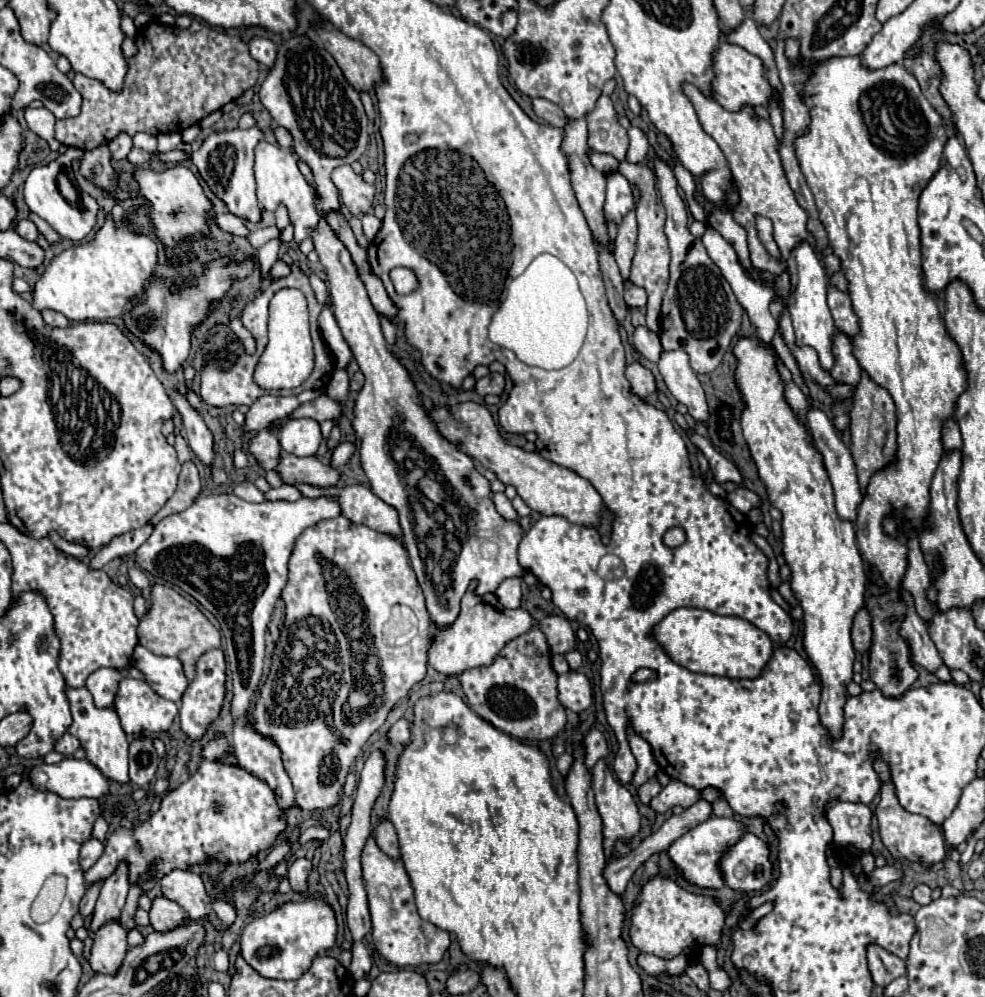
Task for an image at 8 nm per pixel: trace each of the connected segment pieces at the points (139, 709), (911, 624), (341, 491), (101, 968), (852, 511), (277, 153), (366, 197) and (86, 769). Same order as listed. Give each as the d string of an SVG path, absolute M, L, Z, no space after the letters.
M124 676L114 699L114 708L126 734L158 734L172 726L178 708L156 694L146 682Z
M902 590L902 596L906 598L906 604L910 606L906 622L902 624L902 634L906 634L906 640L910 642L910 650L914 650L914 664L918 664L920 668L934 674L940 666L944 666L944 662L928 634L928 626L922 622L922 618L914 610L912 594Z
M294 484L304 498L316 500L320 496L332 498L340 504L342 516L356 524L366 524L378 532L400 536L398 514L392 506L384 504L370 488L366 486L346 486L346 488L320 488L310 484Z
M108 922L94 936L90 966L96 974L114 976L120 970L126 952L128 952L128 942L124 928L120 926L120 922Z
M812 408L808 412L808 428L812 432L812 438L814 438L814 444L816 448L822 452L824 456L824 466L828 470L828 476L830 476L830 482L832 482L832 488L834 488L834 496L836 496L836 510L838 510L838 516L840 518L846 518L846 520L852 520L856 518L856 508L858 508L858 502L862 502L862 492L860 492L860 484L858 484L858 476L856 476L856 466L854 466L854 460L852 460L852 454L850 454L850 448L838 438L830 418L818 410L818 408Z
M260 142L256 148L256 182L258 182L258 202L262 208L266 208L268 212L276 212L276 208L282 204L288 208L290 214L290 222L294 226L294 240L302 242L304 238L310 236L310 230L318 226L318 210L314 206L314 196L312 196L312 188L308 186L308 182L302 178L298 166L296 166L296 156L288 150L282 150L280 146L268 144L268 142Z
M340 166L332 172L332 182L340 192L342 204L348 208L352 216L362 216L372 208L372 200L376 194L374 184L362 180L362 176L354 174L350 166Z
M62 760L58 764L41 764L31 767L29 779L33 786L40 790L46 790L58 794L60 798L102 798L108 788L110 780L88 760Z

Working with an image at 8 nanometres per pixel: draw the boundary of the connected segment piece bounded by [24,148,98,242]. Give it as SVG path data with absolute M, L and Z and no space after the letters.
M68 148L60 158L56 158L54 162L50 162L48 166L40 166L40 168L34 168L30 172L30 176L26 178L26 184L24 184L24 200L28 204L28 208L38 214L40 218L44 218L62 238L68 238L72 242L82 242L90 230L94 230L96 226L96 214L98 214L98 202L90 196L90 194L84 194L84 192L78 192L80 198L78 198L78 204L76 206L70 206L68 200L60 194L60 188L58 188L58 176L70 168L72 160L76 158L82 158L82 150L78 148Z

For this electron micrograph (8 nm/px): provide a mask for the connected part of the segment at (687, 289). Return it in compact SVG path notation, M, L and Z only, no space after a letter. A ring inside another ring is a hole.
M656 156L654 172L662 204L666 208L664 232L668 236L672 254L670 284L662 302L662 320L658 336L666 352L684 350L690 356L690 366L698 374L708 374L722 362L724 352L730 348L732 338L738 334L742 322L742 306L738 304L726 278L720 274L720 268L710 260L702 240L690 234L688 212L678 194L678 182L670 164Z

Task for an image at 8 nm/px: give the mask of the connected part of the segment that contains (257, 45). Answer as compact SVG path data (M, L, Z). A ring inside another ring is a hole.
M254 38L250 42L250 56L258 64L262 64L270 70L270 68L274 68L274 62L276 62L276 46L268 38Z

